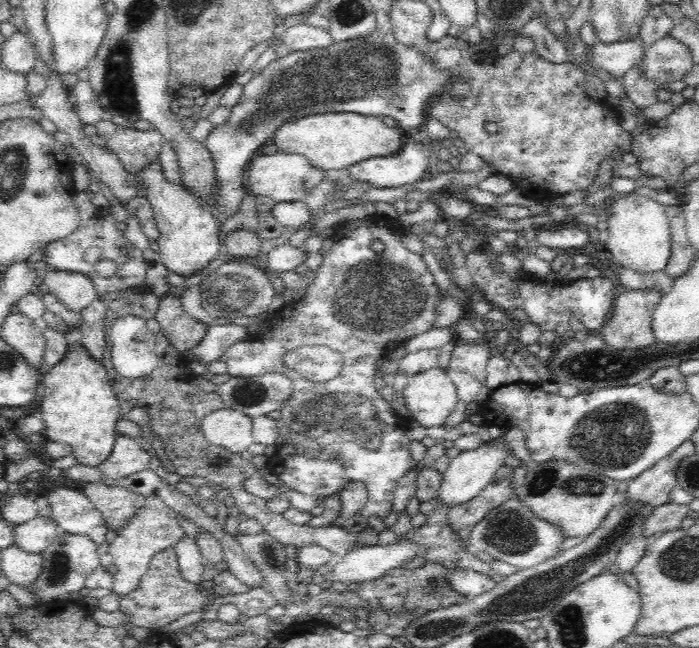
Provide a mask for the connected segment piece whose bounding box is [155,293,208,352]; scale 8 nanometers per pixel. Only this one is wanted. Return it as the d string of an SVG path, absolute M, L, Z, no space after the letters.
M172 293L159 298L155 319L166 340L180 352L192 350L204 338L208 327L203 322L190 317L182 308L179 297Z

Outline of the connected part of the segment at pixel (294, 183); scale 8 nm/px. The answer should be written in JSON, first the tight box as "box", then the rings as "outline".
{"box":[246,153,328,204],"outline":[[[258,153],[249,164],[246,173],[246,190],[254,196],[268,196],[276,204],[282,202],[305,202],[308,196],[328,175],[310,164],[304,155],[292,153]]]}

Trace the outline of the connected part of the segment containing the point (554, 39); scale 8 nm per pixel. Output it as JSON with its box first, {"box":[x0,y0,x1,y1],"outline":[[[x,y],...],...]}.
{"box":[521,18,568,64],"outline":[[[540,18],[529,20],[521,31],[526,36],[530,36],[534,42],[534,53],[536,55],[553,64],[562,64],[568,61],[567,45],[564,45],[558,36],[553,35]]]}

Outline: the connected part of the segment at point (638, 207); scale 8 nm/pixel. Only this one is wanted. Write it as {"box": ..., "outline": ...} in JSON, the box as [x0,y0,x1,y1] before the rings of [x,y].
{"box":[603,193,671,273],"outline":[[[636,193],[618,196],[618,200],[608,208],[606,219],[609,239],[603,247],[608,258],[636,273],[665,272],[671,255],[671,230],[666,206]]]}

